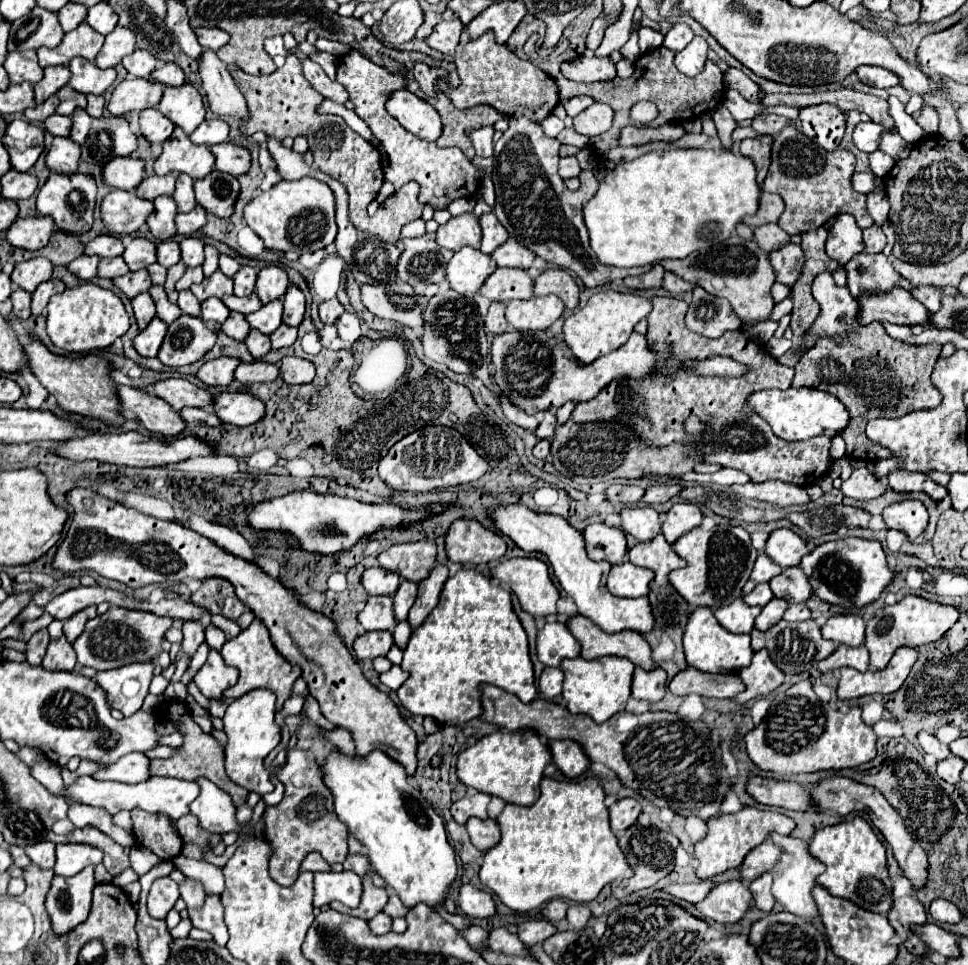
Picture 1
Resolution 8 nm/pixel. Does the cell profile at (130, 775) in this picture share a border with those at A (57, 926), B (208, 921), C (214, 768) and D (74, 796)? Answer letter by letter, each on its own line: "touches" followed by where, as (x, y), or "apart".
A: apart
B: apart
C: touches (148, 767)
D: touches (118, 781)

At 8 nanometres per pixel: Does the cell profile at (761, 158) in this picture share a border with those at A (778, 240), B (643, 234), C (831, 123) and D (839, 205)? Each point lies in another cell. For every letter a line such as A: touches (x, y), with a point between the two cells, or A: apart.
A: apart
B: touches (754, 167)
C: apart
D: touches (769, 160)

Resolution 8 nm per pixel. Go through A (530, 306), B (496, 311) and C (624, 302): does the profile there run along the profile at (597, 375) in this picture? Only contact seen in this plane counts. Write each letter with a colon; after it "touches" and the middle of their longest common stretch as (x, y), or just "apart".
A: touches (529, 330)
B: touches (502, 332)
C: touches (597, 357)

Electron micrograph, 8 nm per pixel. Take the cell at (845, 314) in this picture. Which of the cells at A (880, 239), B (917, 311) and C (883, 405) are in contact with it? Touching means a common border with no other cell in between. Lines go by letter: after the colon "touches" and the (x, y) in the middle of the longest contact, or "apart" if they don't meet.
A: apart
B: touches (858, 311)
C: touches (827, 338)

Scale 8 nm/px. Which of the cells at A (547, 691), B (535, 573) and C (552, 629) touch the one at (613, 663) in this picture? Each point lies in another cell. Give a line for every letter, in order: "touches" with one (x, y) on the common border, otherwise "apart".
A: touches (563, 679)
B: apart
C: touches (568, 658)

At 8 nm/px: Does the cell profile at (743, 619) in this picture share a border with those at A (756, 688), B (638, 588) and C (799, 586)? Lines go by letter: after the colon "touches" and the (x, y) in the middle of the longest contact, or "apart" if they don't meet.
A: apart
B: apart
C: apart

